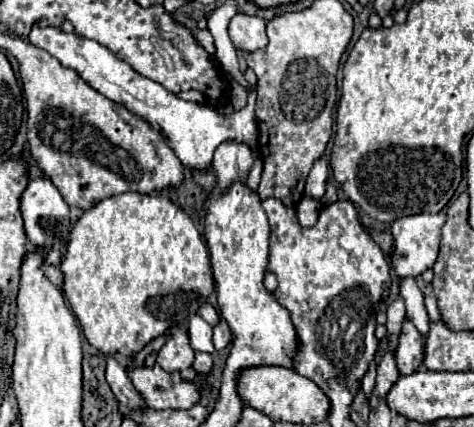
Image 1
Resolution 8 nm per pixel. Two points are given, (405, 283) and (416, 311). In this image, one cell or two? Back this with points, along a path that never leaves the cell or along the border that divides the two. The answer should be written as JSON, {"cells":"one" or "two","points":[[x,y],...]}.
{"cells":"one","points":[[412,297]]}

